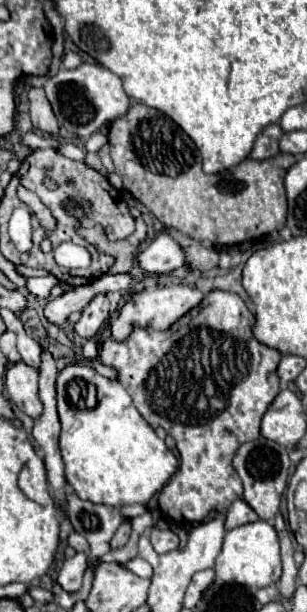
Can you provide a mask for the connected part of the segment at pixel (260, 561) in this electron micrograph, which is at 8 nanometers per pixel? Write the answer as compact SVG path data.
M258 519L254 523L246 523L232 531L226 531L222 551L216 557L214 571L226 583L238 583L238 585L256 587L256 589L274 585L282 573L280 545L278 545L278 535L274 527L268 521Z

